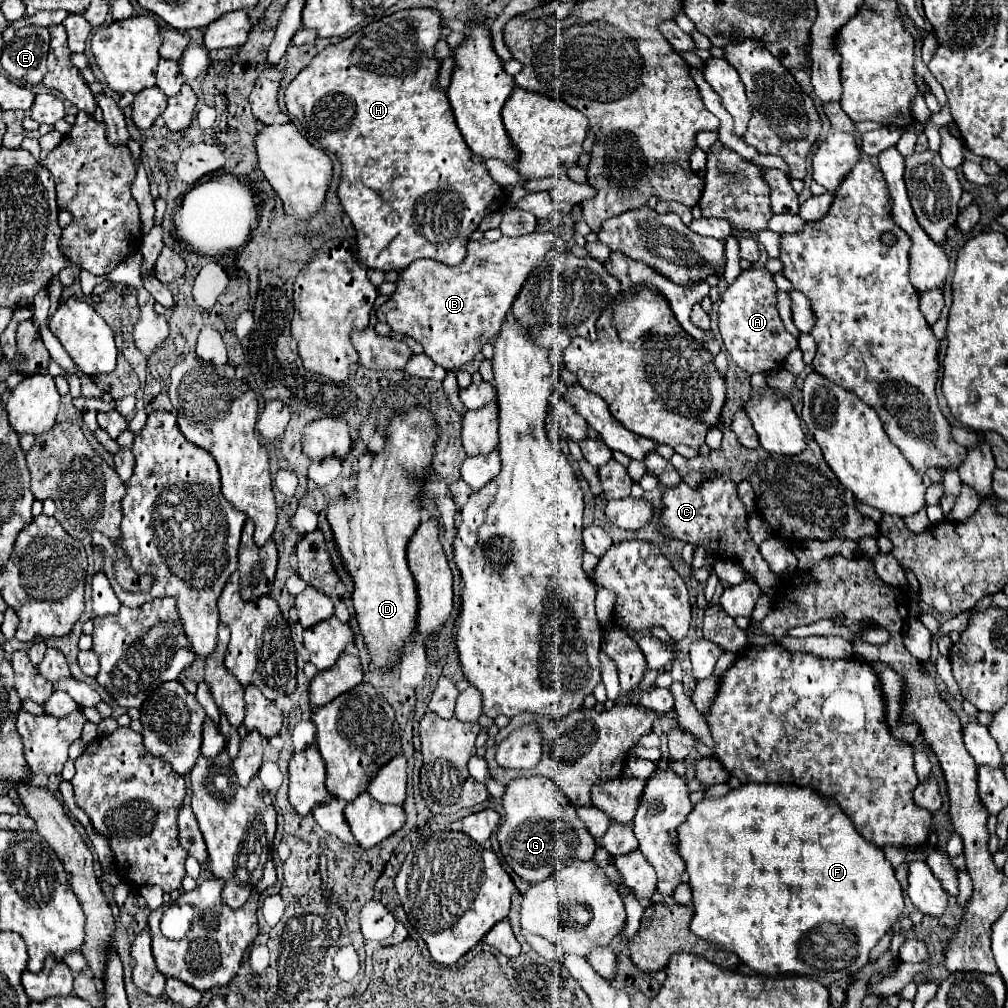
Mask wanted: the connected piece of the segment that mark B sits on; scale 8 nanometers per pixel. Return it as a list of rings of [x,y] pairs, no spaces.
[[[534,231],[520,237],[504,235],[494,243],[486,239],[470,241],[466,259],[454,267],[432,259],[416,259],[402,271],[390,301],[376,311],[378,321],[388,321],[396,333],[414,337],[436,365],[460,369],[480,353],[484,343],[498,335],[528,273],[532,273],[552,249],[570,253],[568,245],[556,233]]]

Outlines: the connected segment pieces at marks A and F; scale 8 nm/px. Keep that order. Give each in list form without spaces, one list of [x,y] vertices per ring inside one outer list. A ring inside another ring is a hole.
[[[764,267],[742,271],[734,285],[730,285],[720,297],[720,337],[730,353],[732,361],[746,373],[770,373],[784,367],[784,361],[792,349],[798,347],[798,339],[790,335],[776,309],[778,287],[774,275]]]
[[[748,783],[734,791],[728,791],[724,797],[718,799],[702,799],[694,805],[692,813],[678,829],[678,851],[686,861],[686,871],[690,875],[692,885],[692,909],[694,917],[690,929],[694,935],[702,937],[704,941],[716,945],[722,951],[736,953],[748,967],[762,975],[782,975],[782,973],[796,973],[810,977],[814,981],[842,981],[854,975],[860,967],[868,963],[870,949],[886,935],[892,933],[900,913],[904,911],[904,893],[900,889],[898,879],[894,877],[892,863],[884,857],[884,851],[870,841],[864,841],[856,829],[852,829],[852,821],[848,815],[840,811],[832,797],[820,797],[816,789],[800,787],[800,785],[756,785]]]

